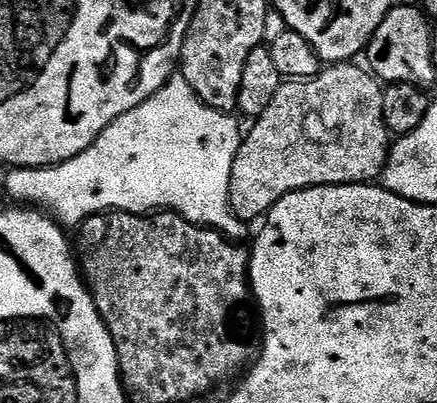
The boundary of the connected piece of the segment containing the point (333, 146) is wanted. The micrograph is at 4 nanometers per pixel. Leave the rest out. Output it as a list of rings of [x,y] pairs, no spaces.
[[[336,63],[331,67],[321,68],[318,76],[311,77],[309,81],[285,80],[278,87],[278,95],[274,95],[270,107],[266,107],[266,111],[262,111],[262,115],[251,122],[252,130],[249,133],[247,130],[243,134],[240,150],[234,159],[234,167],[230,171],[230,195],[228,196],[228,202],[237,219],[245,223],[253,223],[252,221],[256,220],[256,222],[259,222],[261,218],[271,211],[274,203],[278,203],[278,199],[282,199],[299,189],[313,189],[319,185],[363,185],[375,182],[383,174],[390,148],[390,134],[382,115],[383,98],[384,89],[381,82],[367,68],[361,67],[359,69],[356,63]]]

